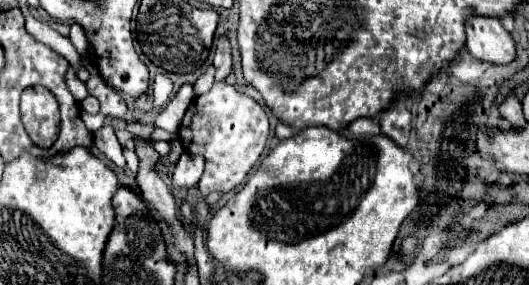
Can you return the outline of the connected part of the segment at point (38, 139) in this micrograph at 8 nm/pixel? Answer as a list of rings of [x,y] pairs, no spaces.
[[[30,86],[22,92],[20,112],[22,124],[32,142],[40,148],[50,148],[60,132],[60,110],[56,98],[42,86]]]

